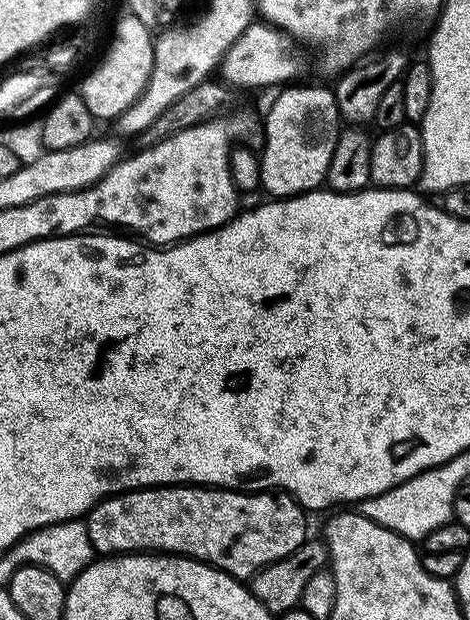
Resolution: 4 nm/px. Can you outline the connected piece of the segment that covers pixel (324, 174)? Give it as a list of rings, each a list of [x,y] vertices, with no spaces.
[[[290,86],[282,90],[273,103],[269,116],[263,119],[263,148],[261,157],[261,185],[264,194],[277,201],[296,199],[326,186],[331,157],[343,130],[337,96],[325,87]]]

